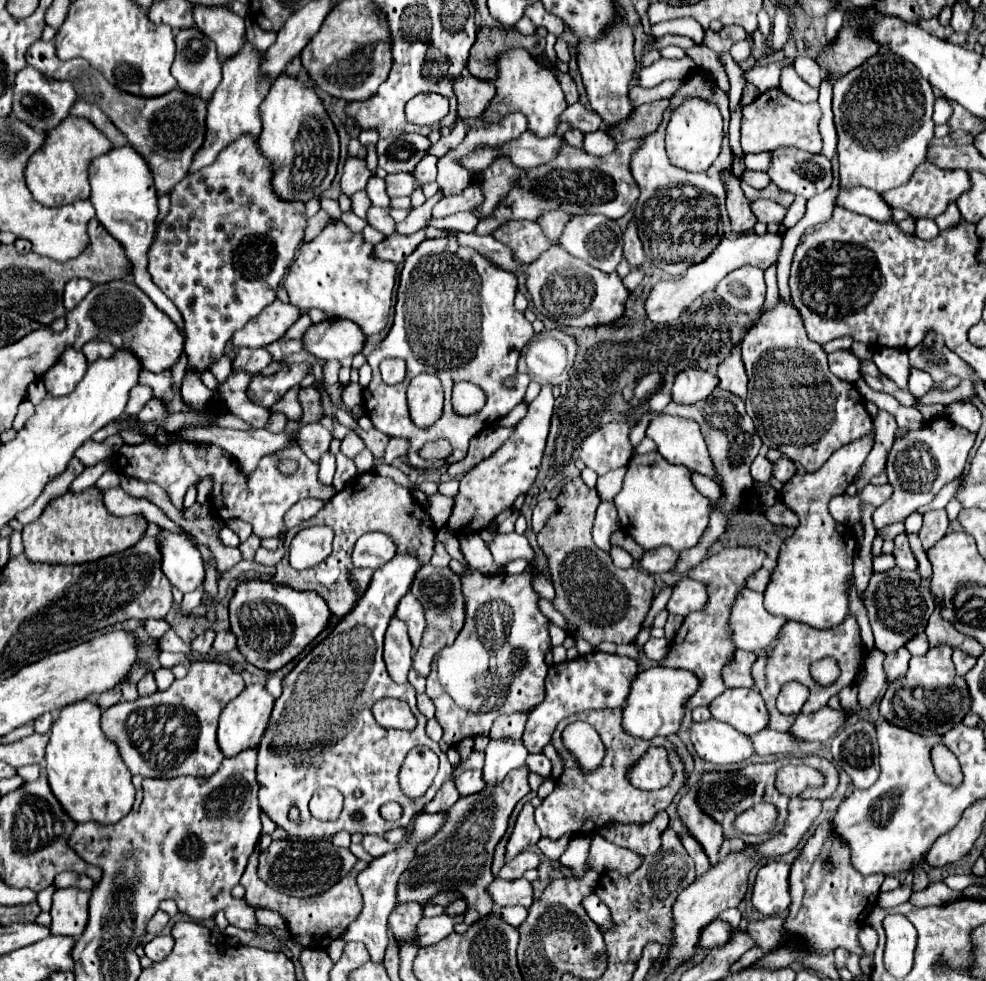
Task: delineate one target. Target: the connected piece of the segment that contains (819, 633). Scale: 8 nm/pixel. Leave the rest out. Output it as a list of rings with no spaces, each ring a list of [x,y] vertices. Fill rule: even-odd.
[[[850,614],[846,616],[844,624],[832,628],[832,630],[816,630],[808,624],[802,624],[802,622],[786,622],[784,628],[780,630],[780,636],[776,638],[776,644],[772,644],[772,648],[766,648],[760,658],[756,660],[756,664],[752,666],[752,676],[756,680],[756,690],[760,692],[760,696],[764,698],[766,706],[768,706],[768,714],[770,714],[770,722],[768,722],[768,728],[772,730],[780,730],[780,732],[786,732],[792,728],[796,716],[784,716],[778,712],[776,708],[776,696],[782,688],[782,684],[790,682],[790,680],[796,680],[800,684],[804,684],[808,690],[810,690],[810,698],[806,700],[806,704],[802,706],[802,714],[812,714],[816,710],[820,710],[822,706],[826,706],[826,702],[838,694],[844,686],[852,684],[860,666],[864,664],[864,658],[866,658],[866,652],[862,648],[862,640],[860,640],[860,628],[858,628],[858,622],[856,618]],[[832,652],[842,652],[840,656],[834,656]],[[826,656],[832,656],[838,660],[840,664],[840,678],[832,684],[832,686],[820,686],[812,680],[810,676],[810,666],[814,662],[826,658]]]

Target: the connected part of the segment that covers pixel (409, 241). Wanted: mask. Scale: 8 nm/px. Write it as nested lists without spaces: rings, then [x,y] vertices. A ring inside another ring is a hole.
[[[432,226],[422,228],[410,236],[404,234],[390,234],[386,236],[380,244],[374,246],[374,256],[376,260],[384,260],[384,262],[394,262],[400,264],[406,260],[408,254],[412,254],[416,250],[416,244],[420,244],[420,240],[432,238],[432,236],[446,236],[446,230],[436,230]]]

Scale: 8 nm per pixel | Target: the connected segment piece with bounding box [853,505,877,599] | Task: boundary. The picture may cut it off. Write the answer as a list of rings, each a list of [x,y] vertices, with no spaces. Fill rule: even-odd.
[[[865,506],[862,510],[862,524],[864,526],[864,539],[859,543],[858,555],[856,555],[855,563],[853,562],[853,576],[857,588],[858,596],[862,599],[864,592],[868,586],[869,580],[873,574],[871,552],[872,543],[877,535],[873,522],[872,514],[876,508],[873,506]]]

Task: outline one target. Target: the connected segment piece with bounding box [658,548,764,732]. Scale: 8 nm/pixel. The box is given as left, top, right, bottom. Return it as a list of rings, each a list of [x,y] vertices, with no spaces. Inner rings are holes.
[[[724,548],[720,554],[714,554],[706,560],[702,560],[698,566],[694,566],[688,572],[690,578],[708,584],[710,600],[702,612],[692,612],[692,616],[684,618],[680,630],[676,632],[676,636],[670,644],[668,656],[658,662],[660,666],[690,670],[700,678],[700,688],[698,688],[696,696],[692,696],[692,700],[688,702],[686,716],[684,716],[684,728],[680,732],[688,730],[688,726],[692,722],[690,712],[696,706],[708,706],[716,696],[720,696],[724,692],[720,672],[726,664],[732,662],[734,652],[736,652],[736,644],[732,642],[732,632],[728,628],[730,610],[732,610],[732,604],[734,604],[736,596],[740,594],[740,590],[746,588],[748,576],[752,576],[754,572],[758,572],[762,568],[762,560],[764,560],[764,552],[758,548]]]

